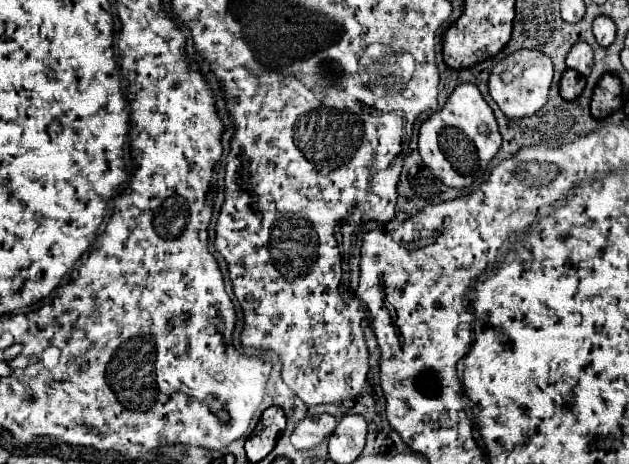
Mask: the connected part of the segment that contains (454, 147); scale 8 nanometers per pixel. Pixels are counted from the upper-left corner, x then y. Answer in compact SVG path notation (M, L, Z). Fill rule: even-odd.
M473 83L457 85L445 107L441 111L435 111L419 127L419 155L433 171L433 175L449 187L461 189L479 181L499 147L501 133L497 129L493 111ZM481 125L487 125L485 133L481 131Z

